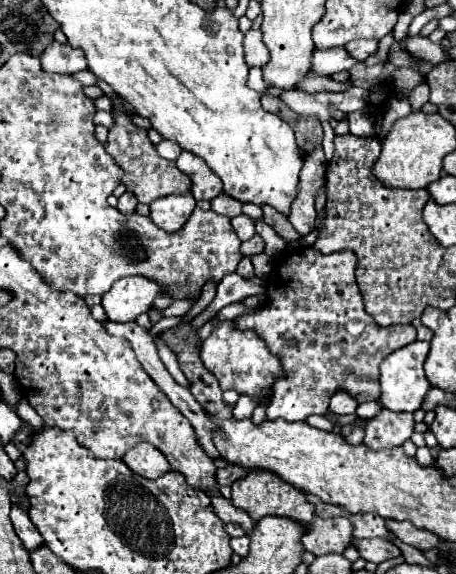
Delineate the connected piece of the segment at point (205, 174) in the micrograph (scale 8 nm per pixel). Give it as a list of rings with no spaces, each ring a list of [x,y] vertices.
[[[187,151],[179,155],[177,167],[191,179],[193,183],[191,195],[195,199],[215,199],[223,191],[223,185],[219,183],[217,175],[211,173],[211,169],[207,167],[207,163],[203,163],[203,159],[195,159],[193,155],[185,155],[185,153]]]

